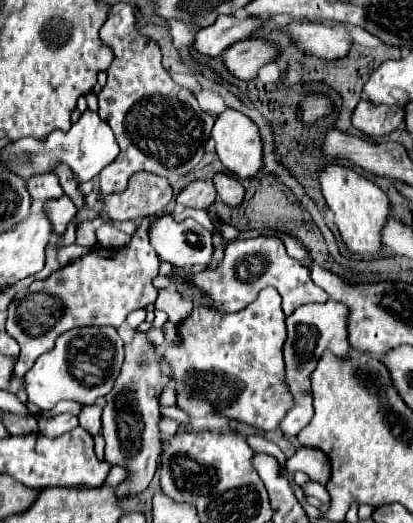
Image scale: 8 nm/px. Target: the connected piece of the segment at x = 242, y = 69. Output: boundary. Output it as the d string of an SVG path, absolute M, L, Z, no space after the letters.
M244 39L234 43L224 55L222 61L236 77L250 81L258 75L258 69L272 63L280 55L276 43L266 39Z

